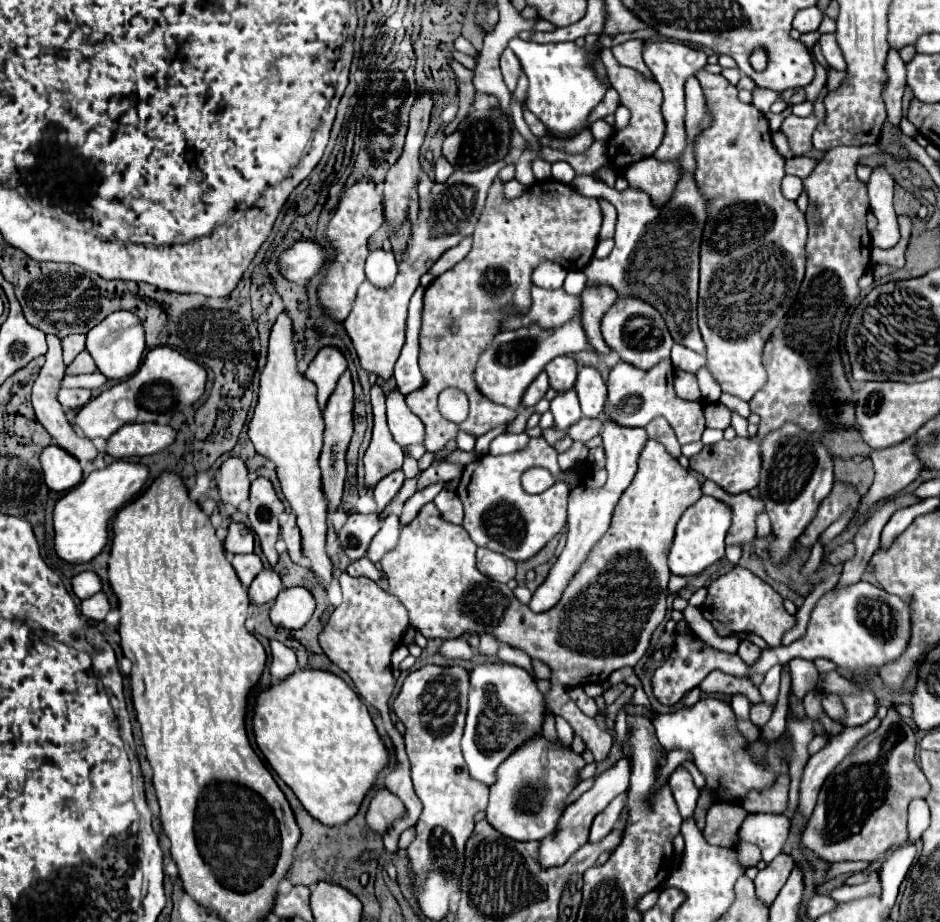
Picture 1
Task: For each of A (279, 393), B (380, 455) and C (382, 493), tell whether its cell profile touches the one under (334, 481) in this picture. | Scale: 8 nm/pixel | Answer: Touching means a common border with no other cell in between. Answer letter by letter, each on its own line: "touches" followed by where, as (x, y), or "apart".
A: touches (319, 463)
B: apart
C: apart

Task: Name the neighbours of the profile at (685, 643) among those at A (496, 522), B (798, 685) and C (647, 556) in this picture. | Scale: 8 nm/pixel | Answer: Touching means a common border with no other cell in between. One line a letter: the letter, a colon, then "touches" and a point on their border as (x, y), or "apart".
A: apart
B: apart
C: apart

